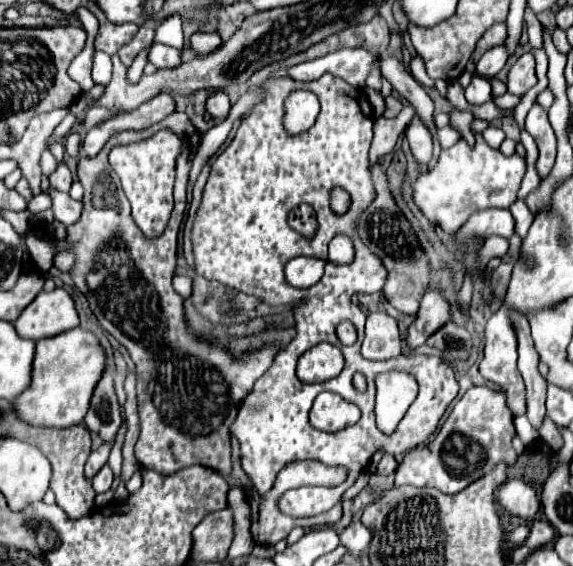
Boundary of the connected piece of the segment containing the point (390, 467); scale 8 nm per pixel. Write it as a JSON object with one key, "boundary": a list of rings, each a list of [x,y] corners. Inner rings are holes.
{"boundary":[[[384,455],[378,465],[378,475],[392,475],[398,469],[398,461],[392,455]]]}

